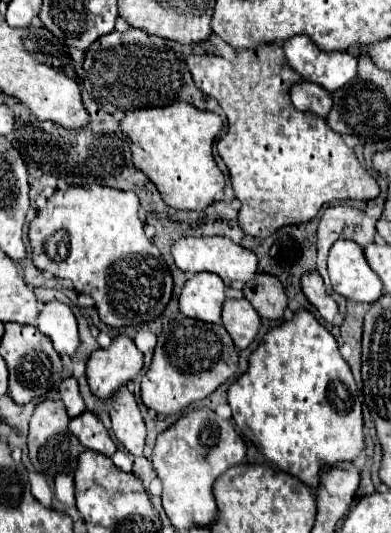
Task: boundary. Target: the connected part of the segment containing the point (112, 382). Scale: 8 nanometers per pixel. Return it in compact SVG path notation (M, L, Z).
M121 335L109 349L97 349L87 361L87 383L91 393L107 401L115 391L125 387L143 369L143 353L135 343Z

